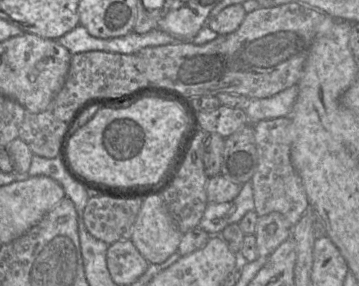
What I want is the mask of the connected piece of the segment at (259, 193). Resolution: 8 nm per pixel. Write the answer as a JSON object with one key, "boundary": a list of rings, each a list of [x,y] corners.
{"boundary":[[[290,117],[261,120],[253,125],[253,130],[257,151],[257,168],[250,180],[253,188],[254,211],[259,217],[278,212],[291,226],[294,226],[309,210],[309,202],[301,179],[290,159]]]}

